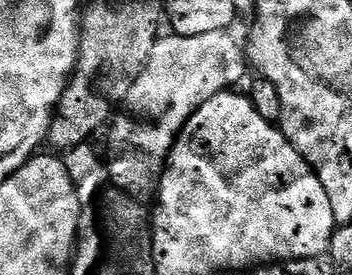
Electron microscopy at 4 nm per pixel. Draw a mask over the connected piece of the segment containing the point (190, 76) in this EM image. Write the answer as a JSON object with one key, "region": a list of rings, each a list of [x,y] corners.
{"region":[[[211,31],[195,36],[168,35],[158,37],[148,62],[110,123],[109,172],[92,143],[80,144],[64,153],[65,169],[83,206],[92,205],[106,191],[109,176],[118,191],[136,196],[150,193],[191,114],[215,94],[234,89],[244,78],[245,68],[247,72],[247,58],[230,31]]]}

